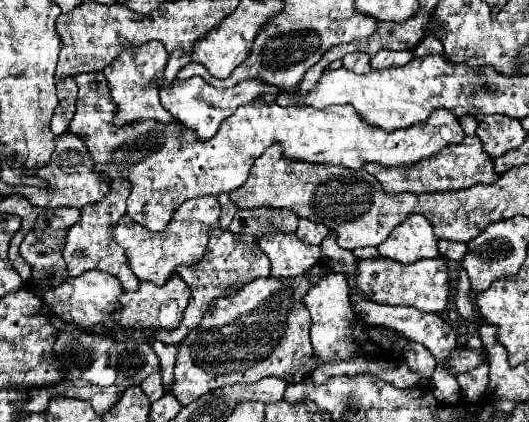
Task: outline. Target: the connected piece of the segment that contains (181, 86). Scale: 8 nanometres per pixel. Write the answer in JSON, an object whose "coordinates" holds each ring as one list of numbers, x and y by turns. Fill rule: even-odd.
{"coordinates":[[194,76,188,80,176,78,170,84,160,88,160,102,182,126,194,130,200,140,210,140,218,132,224,118,232,116,238,106,252,102,262,90,264,90,264,82,260,82,260,80,246,80,246,82,236,84,234,88,216,90,214,86,206,84,200,76]]}

